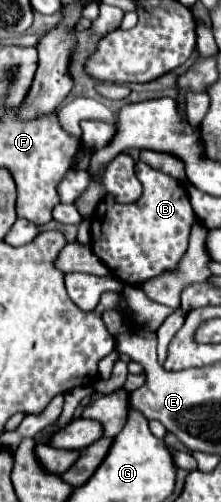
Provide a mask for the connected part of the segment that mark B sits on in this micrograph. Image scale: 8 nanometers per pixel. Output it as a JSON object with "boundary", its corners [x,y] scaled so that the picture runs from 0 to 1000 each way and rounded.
{"boundary":[[[647,321],[611,325],[611,349],[647,369],[629,400],[566,408],[484,390],[434,412],[448,430],[412,440],[421,504],[566,568],[647,568],[756,540],[792,540],[846,500],[864,452],[891,444],[828,365]]]}

